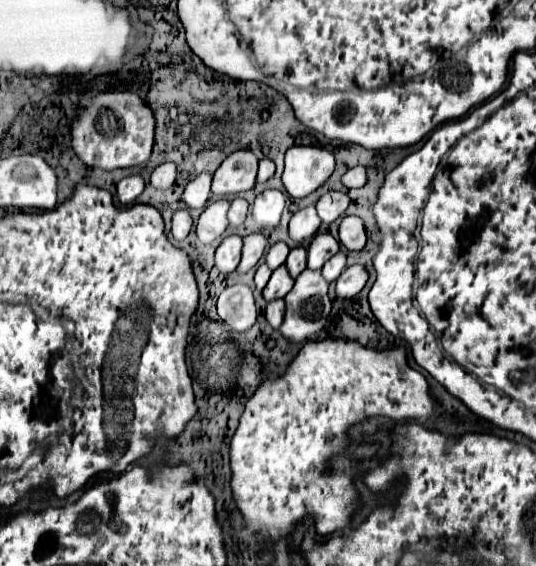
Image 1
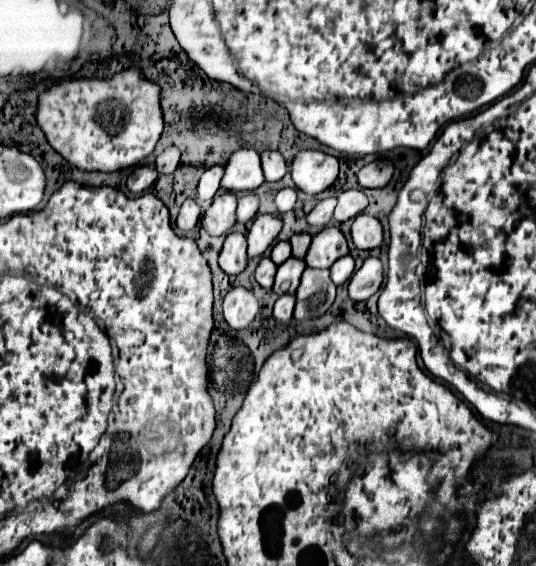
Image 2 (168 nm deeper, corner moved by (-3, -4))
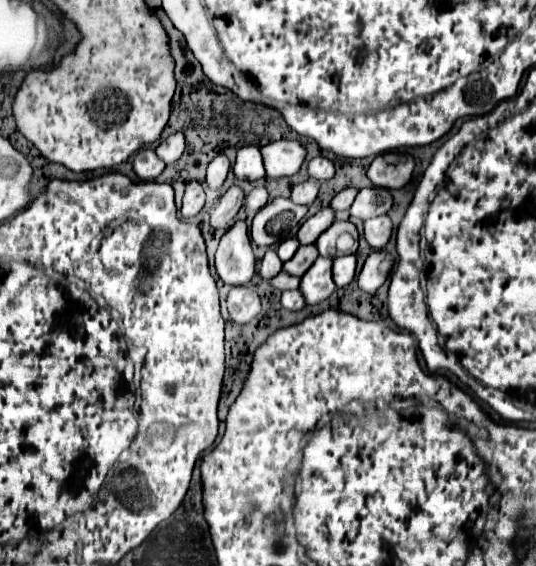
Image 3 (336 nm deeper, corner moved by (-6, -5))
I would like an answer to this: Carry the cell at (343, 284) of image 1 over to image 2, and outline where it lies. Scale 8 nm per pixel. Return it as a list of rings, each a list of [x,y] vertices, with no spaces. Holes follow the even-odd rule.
[[[367,258],[363,266],[349,278],[349,298],[367,300],[383,284],[383,264],[379,258]]]

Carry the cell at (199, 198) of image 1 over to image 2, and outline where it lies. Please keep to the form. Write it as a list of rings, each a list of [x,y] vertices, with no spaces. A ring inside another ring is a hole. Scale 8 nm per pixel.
[[[217,164],[217,166],[207,168],[197,186],[197,200],[211,200],[219,190],[221,178],[223,178],[223,166]]]

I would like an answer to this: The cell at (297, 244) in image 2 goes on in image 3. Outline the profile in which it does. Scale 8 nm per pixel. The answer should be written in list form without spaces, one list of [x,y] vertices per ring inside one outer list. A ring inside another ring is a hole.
[[[324,209],[310,217],[296,233],[296,239],[300,245],[312,245],[330,225],[334,223],[334,213],[330,209]]]

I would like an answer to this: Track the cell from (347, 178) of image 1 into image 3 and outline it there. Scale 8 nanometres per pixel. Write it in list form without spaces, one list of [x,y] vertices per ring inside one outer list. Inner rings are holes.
[[[384,153],[378,155],[368,167],[368,179],[374,187],[400,189],[404,187],[414,171],[414,159],[408,153]]]

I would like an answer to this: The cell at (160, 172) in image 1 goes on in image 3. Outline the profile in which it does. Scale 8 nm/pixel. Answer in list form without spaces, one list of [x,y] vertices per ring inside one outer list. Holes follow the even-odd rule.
[[[174,133],[170,135],[166,141],[162,141],[158,147],[156,147],[156,155],[168,165],[168,163],[176,163],[182,153],[184,153],[184,135],[182,133]]]

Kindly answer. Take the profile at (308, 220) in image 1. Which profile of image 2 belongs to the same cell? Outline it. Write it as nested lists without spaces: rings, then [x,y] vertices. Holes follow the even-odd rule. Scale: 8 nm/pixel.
[[[325,198],[325,200],[321,200],[321,202],[311,210],[311,214],[307,216],[309,226],[313,226],[313,228],[323,228],[323,226],[327,226],[327,224],[333,220],[333,210],[335,210],[335,206],[337,206],[337,198]]]

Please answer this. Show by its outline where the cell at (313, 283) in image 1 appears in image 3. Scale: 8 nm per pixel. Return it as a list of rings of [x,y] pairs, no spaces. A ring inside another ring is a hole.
[[[318,257],[318,261],[300,279],[300,291],[306,299],[306,305],[318,305],[326,301],[336,291],[332,281],[332,261]]]

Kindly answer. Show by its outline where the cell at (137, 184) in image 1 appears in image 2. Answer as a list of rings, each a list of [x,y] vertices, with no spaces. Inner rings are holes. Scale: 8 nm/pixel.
[[[137,166],[129,178],[127,178],[127,188],[135,194],[143,194],[145,190],[149,190],[153,186],[153,182],[157,180],[157,170],[151,166]]]

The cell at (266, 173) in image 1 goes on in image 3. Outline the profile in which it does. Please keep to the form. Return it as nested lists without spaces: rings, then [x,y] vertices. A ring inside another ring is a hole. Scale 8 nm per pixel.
[[[282,139],[262,147],[266,177],[270,179],[280,179],[298,173],[304,157],[306,157],[306,149],[298,141]]]

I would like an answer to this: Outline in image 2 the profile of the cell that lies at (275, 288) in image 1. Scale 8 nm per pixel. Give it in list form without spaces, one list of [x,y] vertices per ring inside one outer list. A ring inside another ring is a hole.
[[[291,256],[289,260],[285,260],[285,264],[281,264],[277,268],[275,274],[275,286],[273,290],[281,296],[281,294],[295,294],[297,286],[299,286],[299,278],[303,274],[303,268],[307,264],[303,260],[297,260],[295,256]]]

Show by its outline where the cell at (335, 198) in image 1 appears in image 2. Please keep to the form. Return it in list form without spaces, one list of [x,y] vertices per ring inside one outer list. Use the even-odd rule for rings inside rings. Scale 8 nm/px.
[[[345,190],[339,194],[339,202],[335,208],[335,220],[345,222],[349,218],[359,216],[369,206],[369,198],[361,190]]]

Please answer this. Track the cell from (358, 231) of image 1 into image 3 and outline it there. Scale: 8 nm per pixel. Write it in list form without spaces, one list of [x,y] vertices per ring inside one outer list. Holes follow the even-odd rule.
[[[380,215],[364,221],[364,239],[374,249],[384,249],[392,233],[392,221],[388,215]]]

